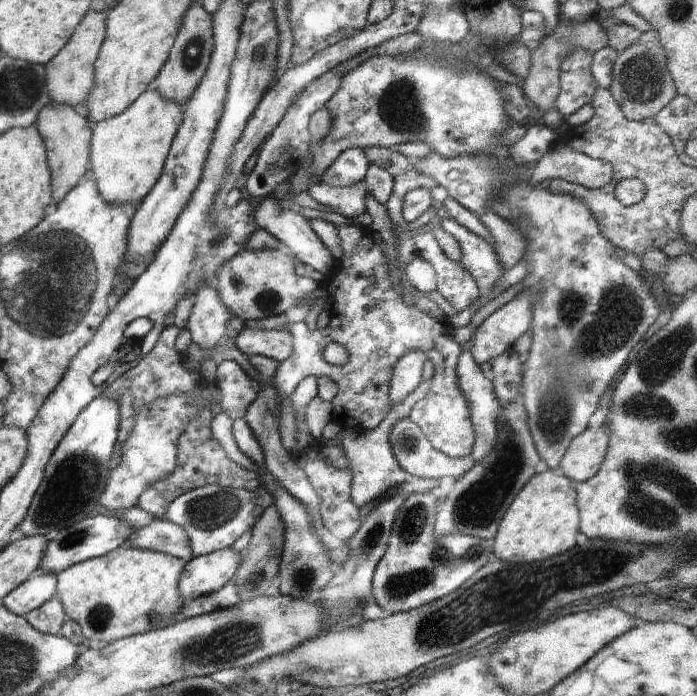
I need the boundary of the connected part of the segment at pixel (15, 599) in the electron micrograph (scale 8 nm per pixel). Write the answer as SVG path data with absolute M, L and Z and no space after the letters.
M38 574L30 578L19 588L12 590L2 601L7 610L25 617L32 610L39 609L58 594L58 576L56 574Z

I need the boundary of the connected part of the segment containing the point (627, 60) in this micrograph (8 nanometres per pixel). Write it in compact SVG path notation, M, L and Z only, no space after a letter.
M654 30L642 33L636 43L619 54L614 62L609 90L629 121L654 119L676 97L677 91L668 73L667 57Z

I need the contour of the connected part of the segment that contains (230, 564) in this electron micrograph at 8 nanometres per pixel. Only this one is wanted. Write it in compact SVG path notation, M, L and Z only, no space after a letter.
M231 547L193 557L184 566L178 580L180 596L184 596L186 602L198 596L217 592L233 580L240 566L242 566L242 554Z

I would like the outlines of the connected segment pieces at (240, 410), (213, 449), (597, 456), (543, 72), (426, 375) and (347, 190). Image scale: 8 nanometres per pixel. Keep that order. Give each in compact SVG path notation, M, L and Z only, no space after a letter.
M228 359L219 361L216 383L220 388L222 412L232 421L245 419L247 409L261 391L259 381L249 378L234 360Z
M202 410L196 418L192 418L192 422L186 424L186 428L180 434L176 444L176 451L178 452L176 470L168 478L162 478L162 480L154 482L152 486L148 486L142 492L142 496L139 499L140 509L146 510L154 519L163 519L166 508L178 496L202 486L214 484L231 488L242 488L242 490L246 490L250 494L255 494L256 491L262 489L262 483L257 473L241 469L236 462L228 458L222 446L214 439L211 432L211 422L211 410Z
M584 430L568 446L557 471L577 483L585 482L595 476L602 465L602 460L610 442L609 430Z
M559 14L556 28L545 36L542 44L536 50L531 52L530 68L528 68L526 79L522 80L521 83L523 97L529 101L530 105L535 106L542 114L545 114L548 110L551 110L551 105L555 105L556 98L560 95L560 66L562 66L562 60L574 48L576 50L578 48L592 50L595 53L608 45L608 34L595 17L591 17L586 22L570 22L568 18L564 18L562 14Z
M412 351L398 360L389 389L392 405L402 402L418 384L432 379L434 364L427 358L424 352Z
M365 179L353 186L332 187L328 184L316 184L308 188L310 196L328 211L353 219L367 212L366 198L368 190Z

